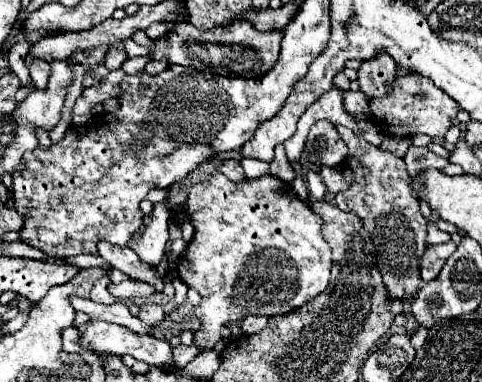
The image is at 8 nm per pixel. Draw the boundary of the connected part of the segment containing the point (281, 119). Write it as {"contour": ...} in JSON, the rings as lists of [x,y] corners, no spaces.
{"contour":[[[292,93],[276,117],[258,125],[254,137],[240,149],[242,155],[270,163],[274,159],[274,147],[296,133],[298,119],[314,101],[312,93]]]}

